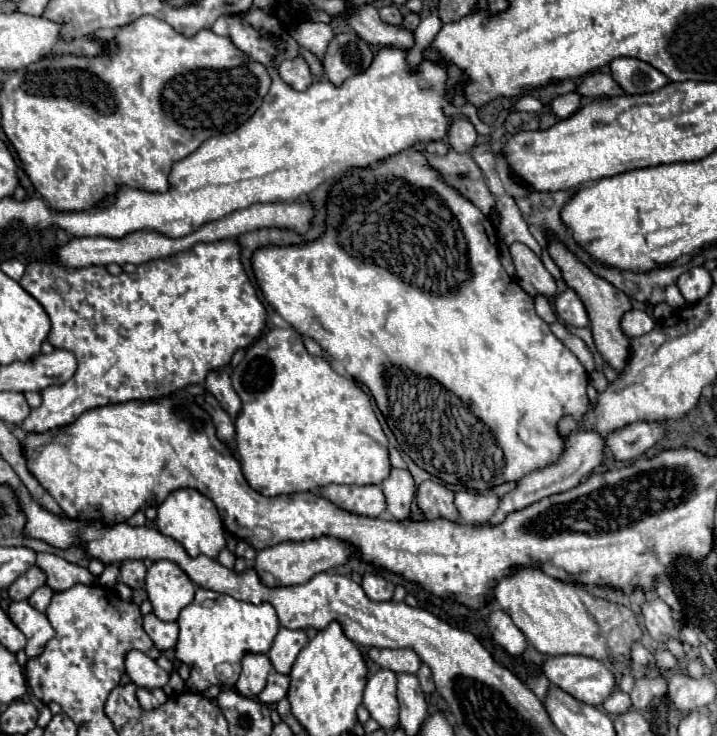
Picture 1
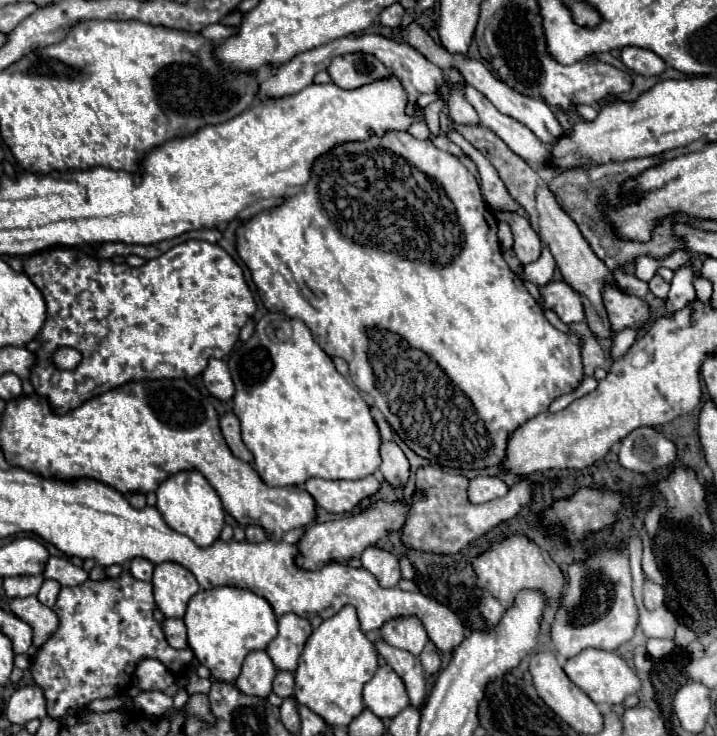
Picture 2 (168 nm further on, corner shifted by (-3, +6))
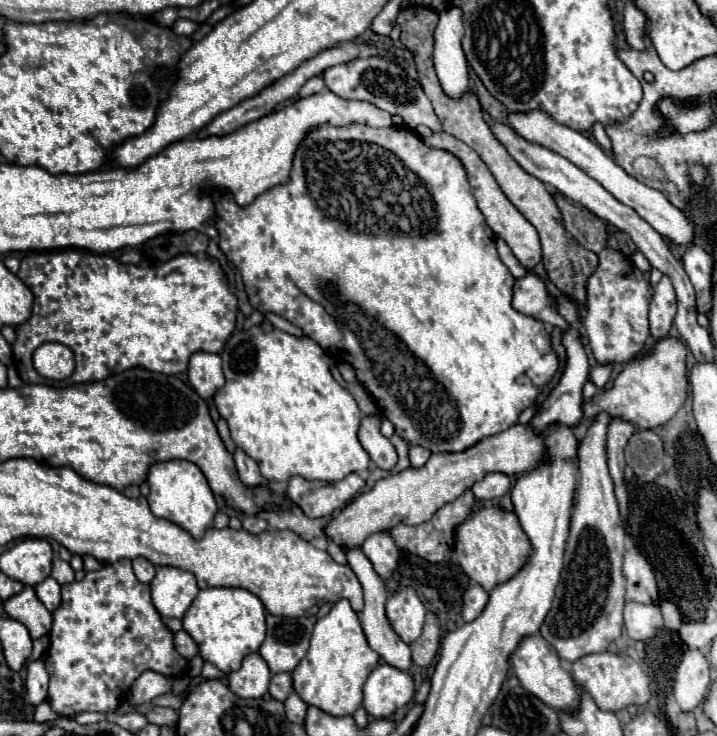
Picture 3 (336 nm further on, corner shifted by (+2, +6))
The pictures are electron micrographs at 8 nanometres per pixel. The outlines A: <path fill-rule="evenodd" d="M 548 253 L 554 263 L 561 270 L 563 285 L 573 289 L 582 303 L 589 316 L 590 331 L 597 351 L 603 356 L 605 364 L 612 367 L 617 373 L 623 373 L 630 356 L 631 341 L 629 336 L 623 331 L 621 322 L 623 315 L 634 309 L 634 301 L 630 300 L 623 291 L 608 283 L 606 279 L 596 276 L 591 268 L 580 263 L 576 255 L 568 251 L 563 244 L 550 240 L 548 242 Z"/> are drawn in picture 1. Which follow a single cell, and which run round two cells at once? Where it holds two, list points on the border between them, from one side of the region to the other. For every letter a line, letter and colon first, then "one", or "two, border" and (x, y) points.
A: one

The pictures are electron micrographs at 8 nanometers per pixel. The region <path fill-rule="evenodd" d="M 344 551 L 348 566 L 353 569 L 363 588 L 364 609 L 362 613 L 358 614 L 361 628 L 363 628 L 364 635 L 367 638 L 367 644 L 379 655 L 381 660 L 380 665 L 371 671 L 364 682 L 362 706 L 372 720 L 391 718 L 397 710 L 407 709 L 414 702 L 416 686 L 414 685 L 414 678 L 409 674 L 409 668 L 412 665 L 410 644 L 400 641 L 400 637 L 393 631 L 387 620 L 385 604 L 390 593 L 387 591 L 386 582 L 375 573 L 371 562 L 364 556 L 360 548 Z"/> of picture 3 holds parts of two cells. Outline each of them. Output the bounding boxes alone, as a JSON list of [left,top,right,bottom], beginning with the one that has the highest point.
[[344,548,412,672],[362,661,416,718]]

